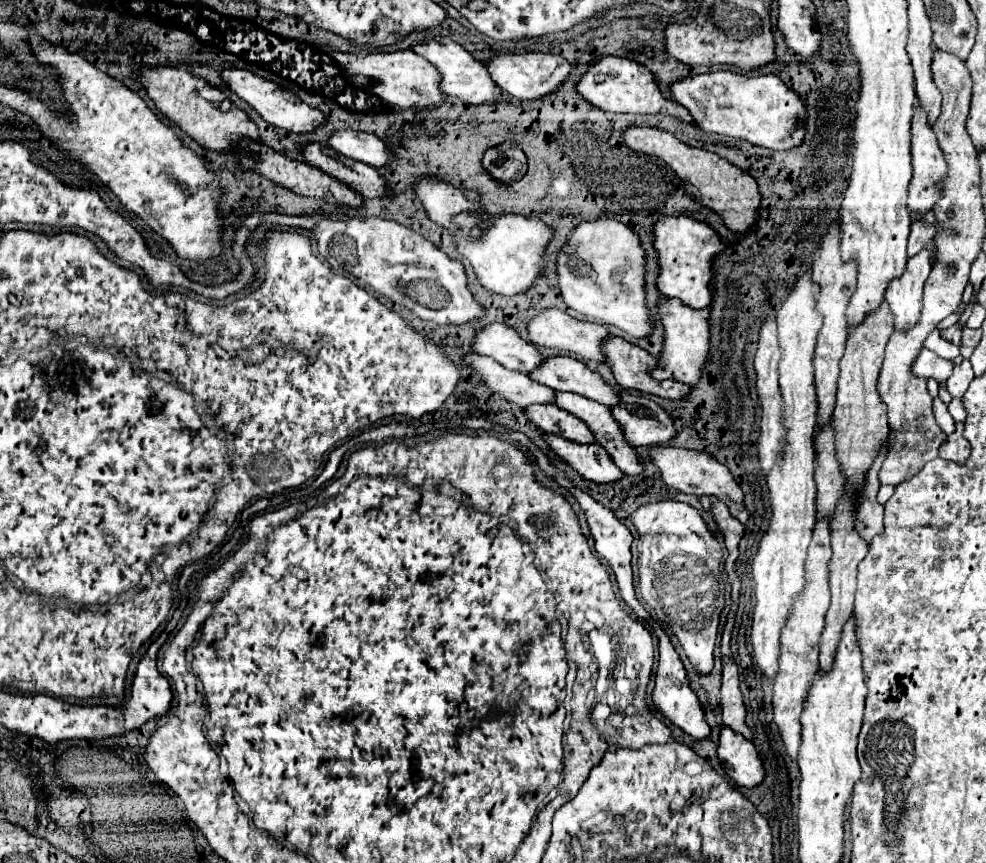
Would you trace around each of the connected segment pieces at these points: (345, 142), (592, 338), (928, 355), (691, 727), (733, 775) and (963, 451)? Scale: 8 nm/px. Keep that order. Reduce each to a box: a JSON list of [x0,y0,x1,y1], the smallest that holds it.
[[327,128,391,168],[527,308,609,362],[913,348,955,384],[653,622,709,740],[717,726,763,788],[939,422,969,462]]

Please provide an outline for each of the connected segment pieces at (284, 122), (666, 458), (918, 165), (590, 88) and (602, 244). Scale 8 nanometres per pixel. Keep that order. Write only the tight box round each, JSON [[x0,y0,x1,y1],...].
[[221,68,325,132],[649,446,749,522],[907,104,945,220],[577,56,691,122],[555,218,651,338]]

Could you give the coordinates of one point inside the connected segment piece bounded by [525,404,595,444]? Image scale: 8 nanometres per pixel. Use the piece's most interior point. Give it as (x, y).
(553, 420)

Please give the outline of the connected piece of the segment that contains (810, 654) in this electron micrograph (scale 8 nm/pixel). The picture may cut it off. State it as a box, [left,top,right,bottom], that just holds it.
[773,522,831,760]

